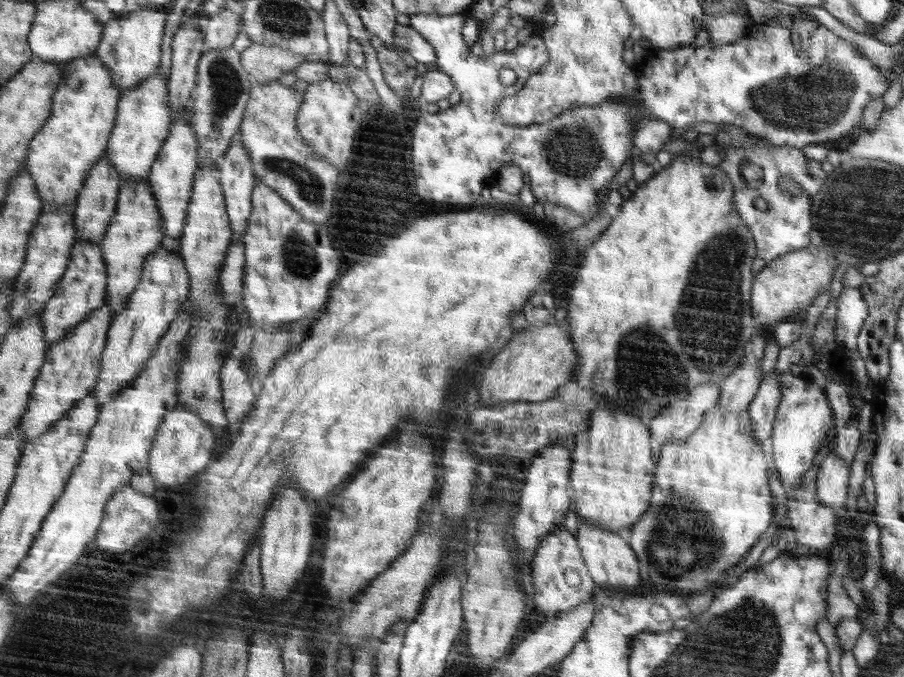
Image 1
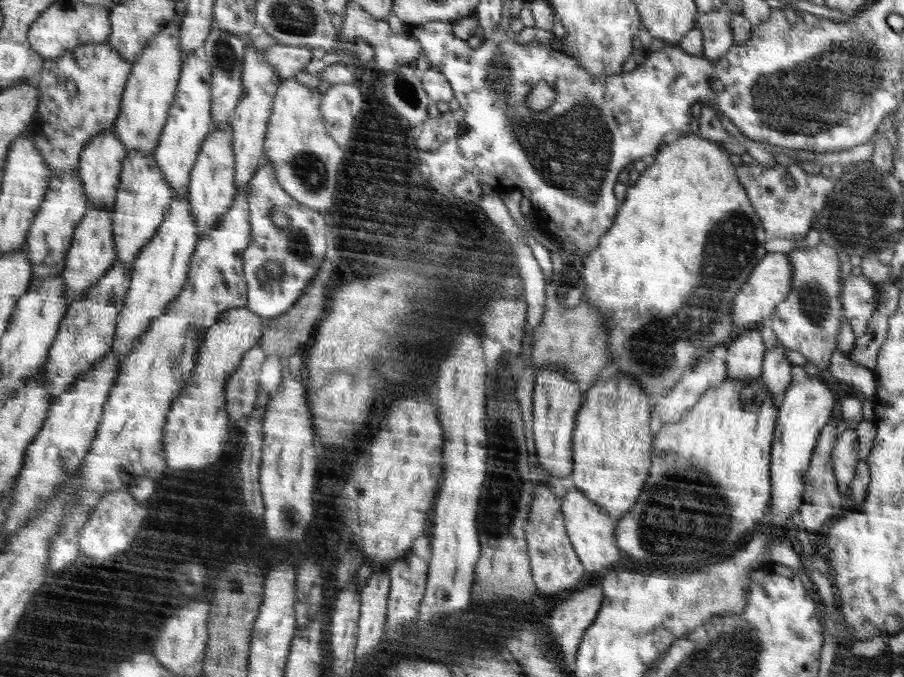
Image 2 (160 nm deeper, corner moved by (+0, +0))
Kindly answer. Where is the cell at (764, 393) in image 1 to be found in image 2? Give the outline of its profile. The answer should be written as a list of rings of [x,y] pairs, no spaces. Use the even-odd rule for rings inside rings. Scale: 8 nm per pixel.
[[[781,344],[765,350],[762,368],[758,376],[759,382],[762,382],[769,394],[778,401],[792,384],[793,376],[793,365]]]

